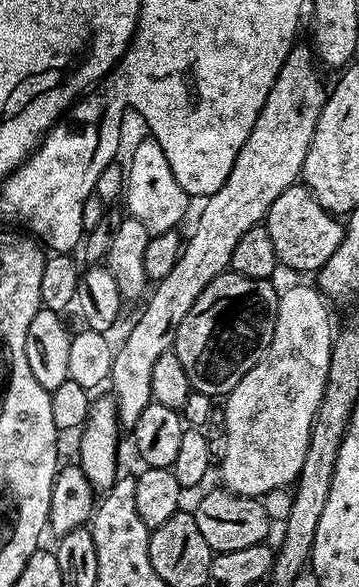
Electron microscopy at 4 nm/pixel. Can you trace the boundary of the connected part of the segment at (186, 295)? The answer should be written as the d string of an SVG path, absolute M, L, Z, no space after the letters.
M294 44L287 55L247 143L239 151L231 167L231 175L210 197L204 198L201 214L193 234L184 242L175 267L162 281L156 282L144 302L145 310L129 329L125 342L116 346L113 354L112 396L117 403L117 419L122 426L131 427L143 415L143 407L153 401L151 395L151 370L159 355L170 352L183 315L191 311L195 299L219 274L226 272L231 263L231 251L235 243L251 231L251 227L262 224L265 212L287 191L287 187L298 184L301 168L307 159L307 147L315 135L315 123L319 111L323 111L327 96L327 85L321 82L321 73L315 53L308 44Z

